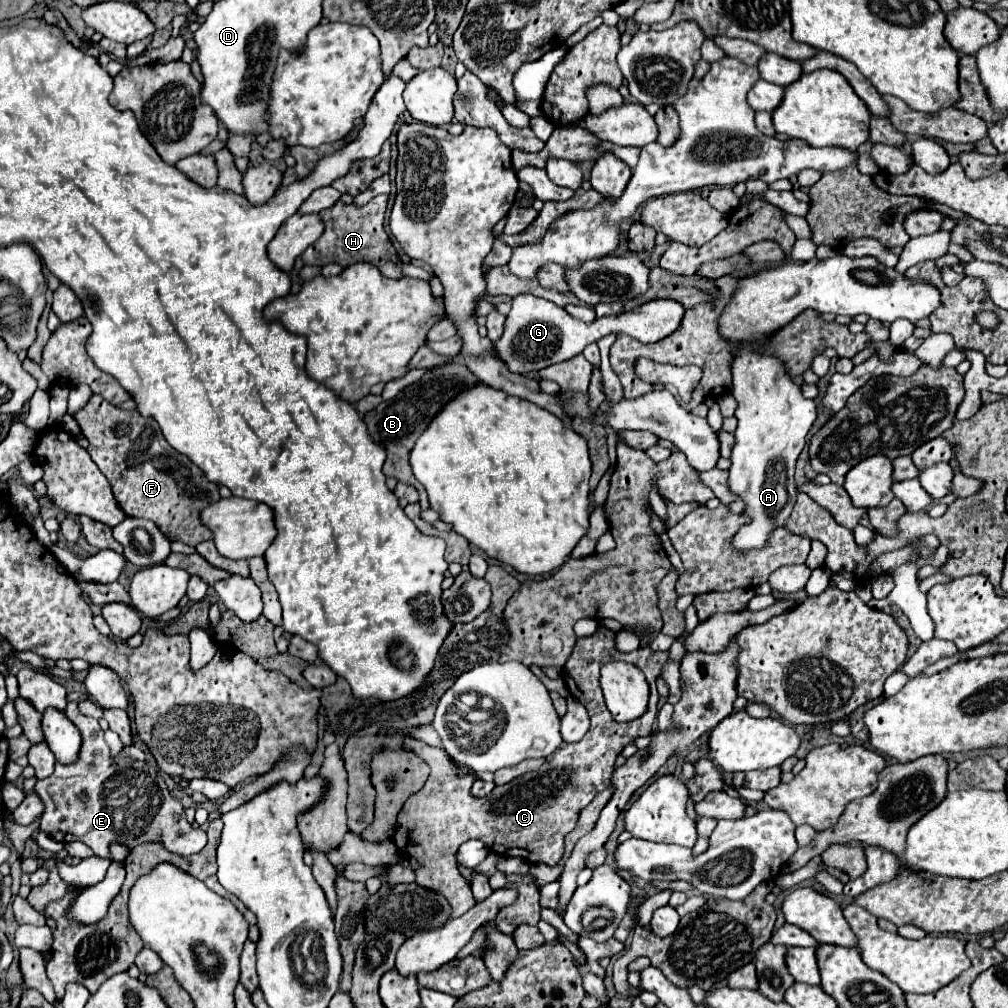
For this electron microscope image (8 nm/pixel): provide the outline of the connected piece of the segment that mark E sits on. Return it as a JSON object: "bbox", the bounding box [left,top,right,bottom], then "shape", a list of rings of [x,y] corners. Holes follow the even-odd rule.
{"bbox":[35,702,207,858],"shape":[[[77,702],[67,704],[65,716],[81,732],[83,744],[73,764],[57,762],[55,772],[35,784],[35,792],[45,804],[41,816],[43,832],[63,844],[79,840],[103,858],[109,856],[111,842],[121,842],[129,848],[143,842],[161,842],[167,850],[181,856],[195,854],[207,844],[205,830],[193,828],[187,822],[185,808],[169,794],[153,764],[139,760],[123,762],[121,754],[111,760],[99,722],[81,714]],[[79,794],[85,794],[85,798],[79,798]]]}

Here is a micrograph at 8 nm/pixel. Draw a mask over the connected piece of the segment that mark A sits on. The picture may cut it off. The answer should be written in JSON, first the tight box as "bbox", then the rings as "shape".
{"bbox":[727,350,817,552],"shape":[[[741,350],[733,358],[731,370],[733,396],[737,400],[735,418],[739,420],[739,426],[729,458],[727,488],[745,502],[743,516],[749,518],[749,522],[731,536],[731,548],[735,552],[749,552],[753,548],[765,548],[773,530],[785,526],[791,516],[797,496],[797,486],[793,482],[795,462],[805,448],[807,432],[817,418],[817,404],[815,400],[801,396],[799,386],[791,382],[777,358]]]}

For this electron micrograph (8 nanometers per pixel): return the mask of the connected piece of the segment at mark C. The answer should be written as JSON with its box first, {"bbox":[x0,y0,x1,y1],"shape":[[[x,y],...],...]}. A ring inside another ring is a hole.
{"bbox":[343,628,667,918],"shape":[[[599,628],[593,636],[579,638],[571,658],[563,668],[563,678],[569,692],[587,708],[591,718],[591,730],[573,744],[561,744],[539,770],[527,772],[505,786],[495,786],[485,798],[475,798],[471,794],[471,774],[459,774],[453,760],[447,756],[443,748],[429,746],[415,738],[399,738],[399,736],[351,736],[343,750],[343,762],[349,772],[349,800],[347,800],[347,826],[353,832],[363,832],[373,822],[373,804],[375,804],[375,788],[371,784],[371,756],[381,750],[407,750],[425,760],[431,768],[431,774],[425,786],[405,800],[395,826],[391,840],[397,850],[409,858],[419,862],[415,870],[417,884],[441,892],[451,908],[453,918],[465,914],[473,904],[471,892],[447,892],[447,888],[457,888],[463,882],[455,852],[457,848],[471,840],[483,840],[491,852],[499,856],[519,856],[529,858],[529,862],[557,864],[563,856],[563,840],[575,828],[579,812],[599,794],[603,788],[611,786],[611,774],[615,770],[615,758],[623,750],[625,744],[633,742],[637,736],[649,736],[653,728],[653,720],[657,716],[659,694],[655,688],[655,678],[661,674],[661,666],[667,660],[667,652],[653,652],[651,648],[639,648],[631,654],[621,654],[615,650],[613,642],[615,632],[607,628]],[[623,660],[631,662],[647,676],[651,696],[647,712],[631,722],[619,724],[611,718],[605,708],[601,686],[599,686],[599,668],[605,662]]]}

